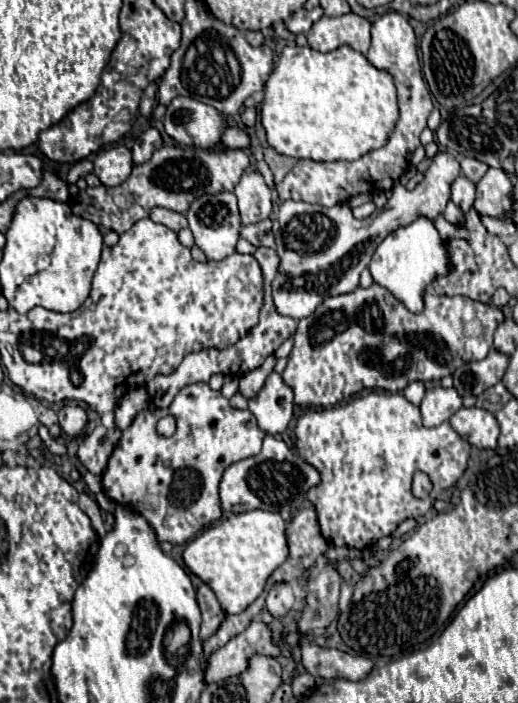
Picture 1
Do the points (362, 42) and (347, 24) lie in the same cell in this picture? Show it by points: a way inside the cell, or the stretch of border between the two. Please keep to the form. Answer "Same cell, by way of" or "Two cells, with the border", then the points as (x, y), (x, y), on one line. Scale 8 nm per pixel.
Same cell, by way of (357, 30)

